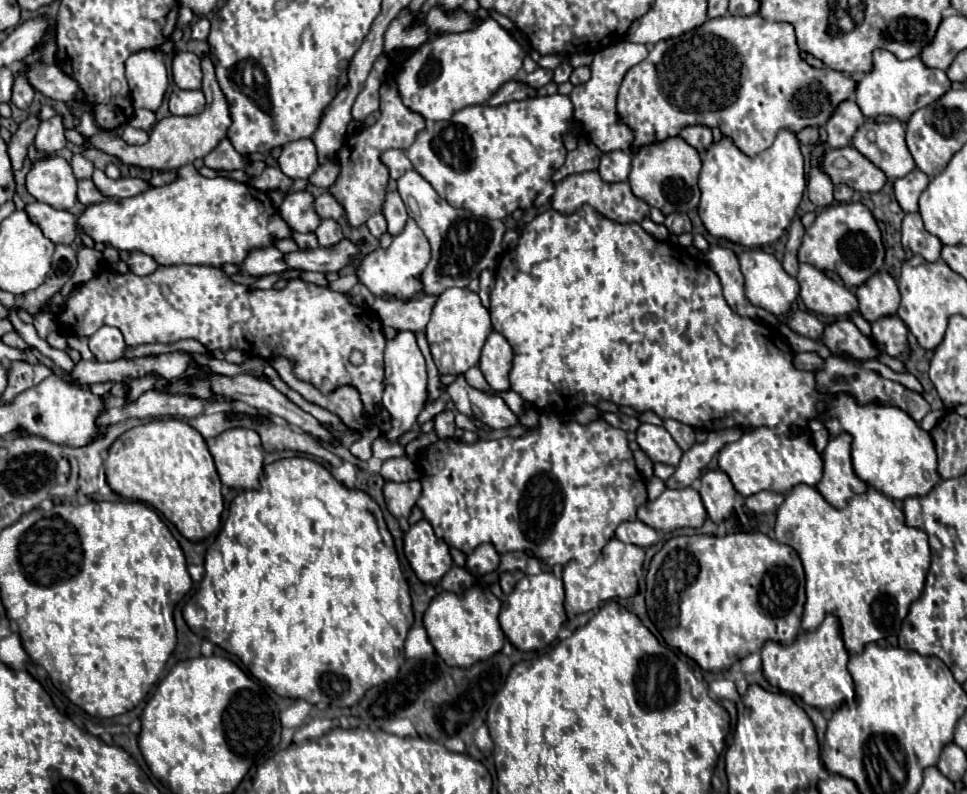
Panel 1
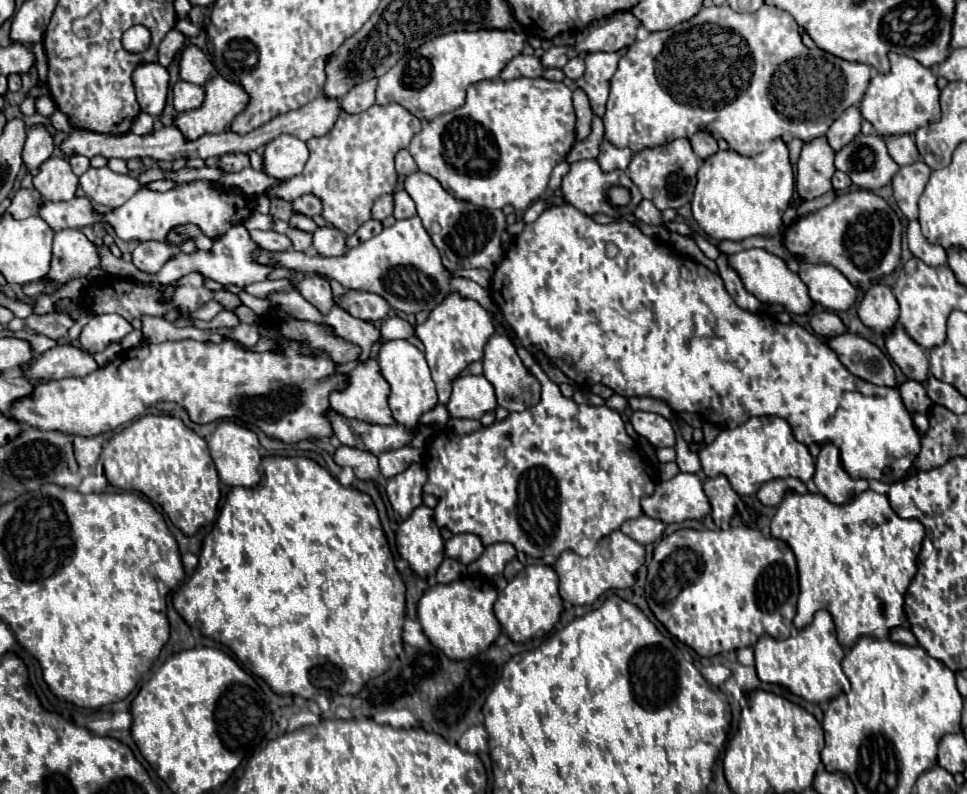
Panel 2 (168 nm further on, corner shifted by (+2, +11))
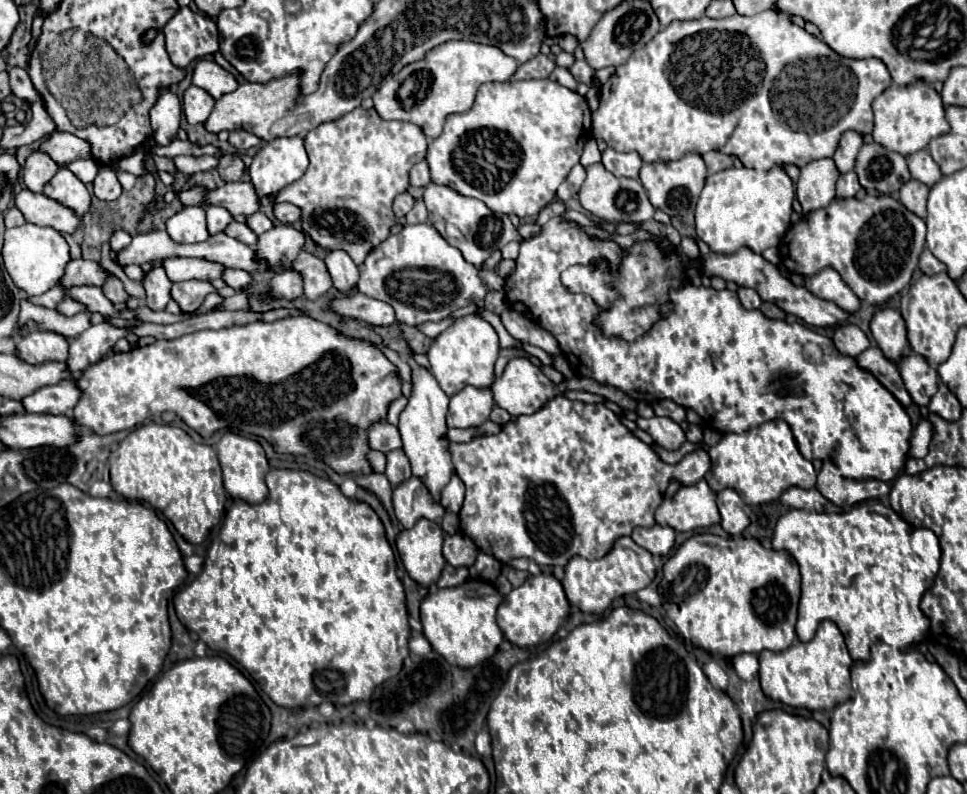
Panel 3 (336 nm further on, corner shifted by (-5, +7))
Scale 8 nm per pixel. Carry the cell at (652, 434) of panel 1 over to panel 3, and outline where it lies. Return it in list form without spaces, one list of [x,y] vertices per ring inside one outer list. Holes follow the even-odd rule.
[[[639,417],[637,427],[647,431],[653,437],[653,441],[667,451],[675,451],[685,443],[683,429],[669,417],[651,417],[651,419]]]

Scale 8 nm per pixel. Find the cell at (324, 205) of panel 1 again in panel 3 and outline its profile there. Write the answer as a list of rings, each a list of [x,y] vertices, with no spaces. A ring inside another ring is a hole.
[[[277,203],[275,205],[275,217],[285,225],[293,225],[293,223],[301,221],[301,209],[297,209],[291,203]]]

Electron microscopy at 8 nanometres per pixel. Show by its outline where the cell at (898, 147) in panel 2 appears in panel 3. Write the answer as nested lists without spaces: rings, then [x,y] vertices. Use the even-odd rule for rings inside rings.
[[[921,149],[917,153],[911,153],[907,159],[907,165],[909,165],[909,171],[911,171],[911,177],[925,183],[925,185],[935,185],[939,179],[941,179],[941,169],[937,167],[937,163],[931,159],[931,155]]]

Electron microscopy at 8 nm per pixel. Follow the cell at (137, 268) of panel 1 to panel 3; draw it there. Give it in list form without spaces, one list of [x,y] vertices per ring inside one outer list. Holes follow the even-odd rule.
[[[153,265],[151,271],[145,273],[143,277],[143,287],[147,291],[147,299],[145,299],[145,305],[151,309],[151,311],[163,311],[167,301],[171,299],[169,295],[169,289],[171,289],[171,281],[163,269],[163,265]]]

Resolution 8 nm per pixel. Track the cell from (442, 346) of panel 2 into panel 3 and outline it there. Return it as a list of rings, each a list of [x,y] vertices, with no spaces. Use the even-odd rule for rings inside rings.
[[[475,311],[461,319],[455,319],[449,329],[437,335],[427,351],[427,357],[439,387],[451,397],[467,385],[489,387],[493,383],[493,365],[497,361],[499,349],[499,337],[495,329]]]

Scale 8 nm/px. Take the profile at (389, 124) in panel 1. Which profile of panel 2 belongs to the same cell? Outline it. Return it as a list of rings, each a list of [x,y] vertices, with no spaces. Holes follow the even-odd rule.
[[[372,105],[370,109],[362,111],[362,113],[346,113],[340,111],[334,127],[322,135],[322,137],[312,137],[306,141],[310,157],[306,161],[306,167],[300,175],[284,179],[276,185],[270,185],[266,189],[266,197],[268,199],[284,199],[284,201],[292,201],[300,195],[314,195],[322,201],[322,217],[326,219],[328,225],[332,225],[334,229],[342,231],[344,235],[352,235],[358,231],[358,227],[372,219],[372,205],[380,195],[392,193],[396,189],[398,183],[398,173],[394,169],[394,157],[400,149],[406,149],[412,141],[412,137],[422,129],[422,121],[416,119],[414,115],[410,115],[406,109],[402,109],[400,105]]]

